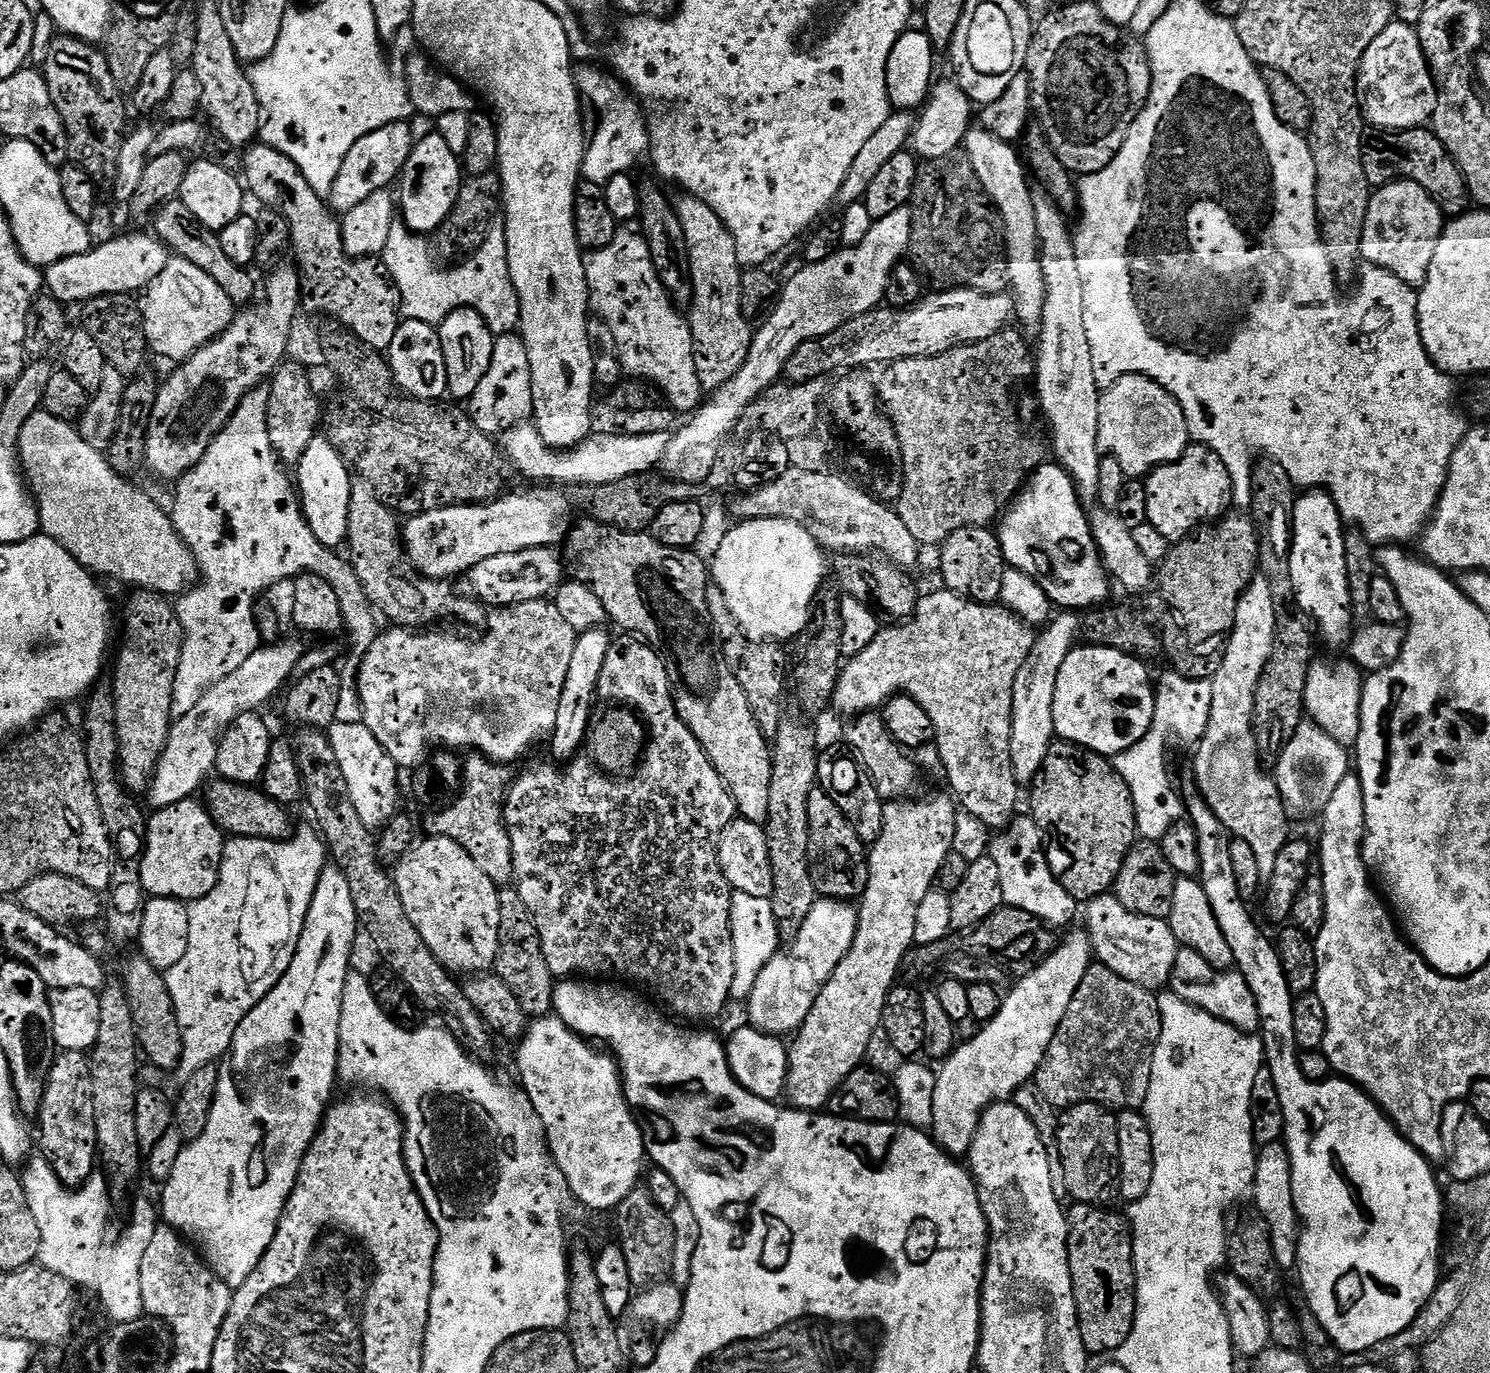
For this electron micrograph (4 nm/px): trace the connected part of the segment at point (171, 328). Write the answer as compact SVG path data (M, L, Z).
M179 258L169 259L166 270L148 285L140 307L147 347L153 355L155 353L173 364L184 363L196 351L198 342L219 337L227 330L234 315L234 305L226 290L222 290L206 270L198 270L198 266Z

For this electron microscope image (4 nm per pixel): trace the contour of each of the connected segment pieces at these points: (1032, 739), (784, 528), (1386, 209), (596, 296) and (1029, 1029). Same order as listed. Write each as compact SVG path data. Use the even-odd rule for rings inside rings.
M1072 610L1058 616L1037 635L1022 670L1018 670L1014 678L1012 687L1010 762L1014 766L1016 783L1021 786L1031 785L1035 780L1038 770L1042 770L1042 762L1046 762L1050 746L1054 743L1054 690L1058 686L1058 670L1062 670L1062 662L1066 662L1066 658L1078 644L1081 617Z
M782 518L765 520L746 520L735 525L720 540L716 548L716 557L710 560L710 580L722 590L730 614L736 619L740 631L752 642L788 642L795 641L806 626L808 615L812 612L812 603L818 590L825 583L825 549L798 522Z
M1394 180L1377 187L1366 210L1366 226L1362 230L1360 255L1373 268L1390 270L1402 282L1423 284L1428 276L1438 238L1444 233L1446 217L1431 194L1413 180Z
M617 231L610 246L588 252L584 261L586 282L588 283L588 302L591 311L618 334L620 345L620 367L629 377L655 386L665 400L677 413L692 414L701 407L702 389L698 374L695 373L694 354L692 353L692 336L689 321L679 316L650 258L648 243L632 232Z
M1087 931L1072 932L1065 940L1063 937L1051 954L1034 971L1027 972L1015 981L1016 985L1003 997L995 1018L987 1021L981 1027L984 1029L977 1036L970 1037L965 1044L963 1041L952 1055L939 1065L934 1086L933 1120L930 1132L936 1143L948 1155L957 1158L967 1157L976 1133L976 1126L984 1110L992 1104L1015 1097L1017 1090L1035 1077L1041 1062L1044 1061L1050 1042L1054 1042L1054 1034L1062 1018L1066 1018L1066 1010L1070 1010L1070 1002L1074 1002L1074 994L1078 986L1082 986L1082 978L1086 978L1088 969L1093 963L1092 942Z

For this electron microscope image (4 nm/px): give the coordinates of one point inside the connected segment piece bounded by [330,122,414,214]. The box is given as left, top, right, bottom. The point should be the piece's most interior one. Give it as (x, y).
(375, 162)

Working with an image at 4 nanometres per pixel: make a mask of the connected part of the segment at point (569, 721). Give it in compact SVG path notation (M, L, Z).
M603 627L592 628L588 632L577 635L574 658L570 658L570 670L566 673L566 686L562 690L562 698L558 700L558 718L554 722L554 730L550 737L553 761L567 762L573 759L585 745L590 723L594 718L592 703L597 703L598 700L596 687L598 678L602 674L602 662L606 662L606 650L613 641L613 637L607 636L604 631Z

